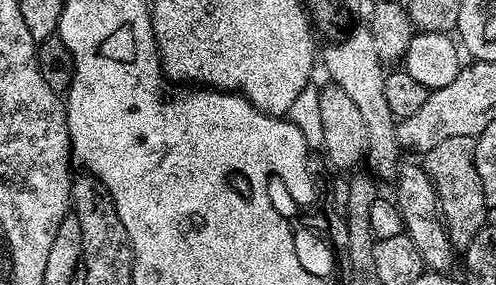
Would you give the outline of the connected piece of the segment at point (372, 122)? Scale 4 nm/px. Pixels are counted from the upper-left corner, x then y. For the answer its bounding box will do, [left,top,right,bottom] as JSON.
[321,27,401,183]

